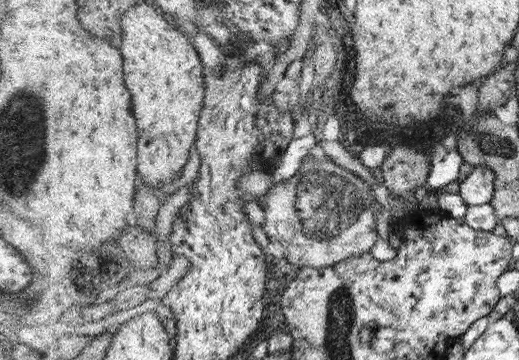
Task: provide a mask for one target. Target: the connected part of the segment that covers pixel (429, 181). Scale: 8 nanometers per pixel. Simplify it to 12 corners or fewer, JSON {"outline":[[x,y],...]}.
{"outline":[[442,141],[430,148],[427,190],[443,188],[460,176],[463,159]]}

